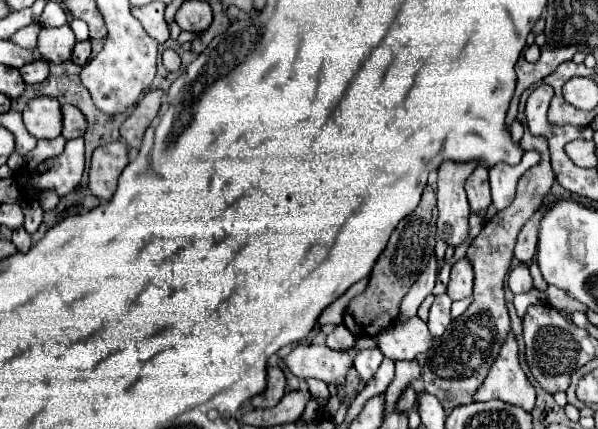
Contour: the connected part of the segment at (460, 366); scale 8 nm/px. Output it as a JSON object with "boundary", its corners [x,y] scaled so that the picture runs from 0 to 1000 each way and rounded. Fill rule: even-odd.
{"boundary":[[[886,205],[875,214],[870,228],[863,273],[875,289],[878,303],[875,326],[871,326],[871,345],[875,345],[875,354],[898,350],[905,359],[905,373],[898,387],[891,387],[871,415],[871,424],[865,434],[861,466],[855,471],[855,480],[831,494],[808,527],[804,545],[788,564],[788,573],[781,583],[781,601],[788,606],[791,634],[794,634],[794,662],[791,662],[791,695],[794,699],[764,746],[758,746],[751,755],[744,779],[737,788],[731,788],[711,825],[714,839],[711,839],[707,867],[704,867],[707,890],[711,890],[711,914],[724,918],[737,937],[744,960],[754,960],[761,946],[791,937],[791,909],[798,909],[798,900],[804,900],[804,890],[811,886],[811,872],[818,862],[818,844],[824,844],[824,834],[831,830],[831,816],[838,811],[838,797],[844,797],[844,788],[851,779],[851,732],[844,718],[841,653],[844,653],[844,639],[851,634],[851,620],[855,620],[858,573],[861,573],[868,536],[891,503],[891,494],[905,480],[908,462],[918,452],[918,443],[928,424],[911,322],[885,312],[876,266],[885,221]]]}

